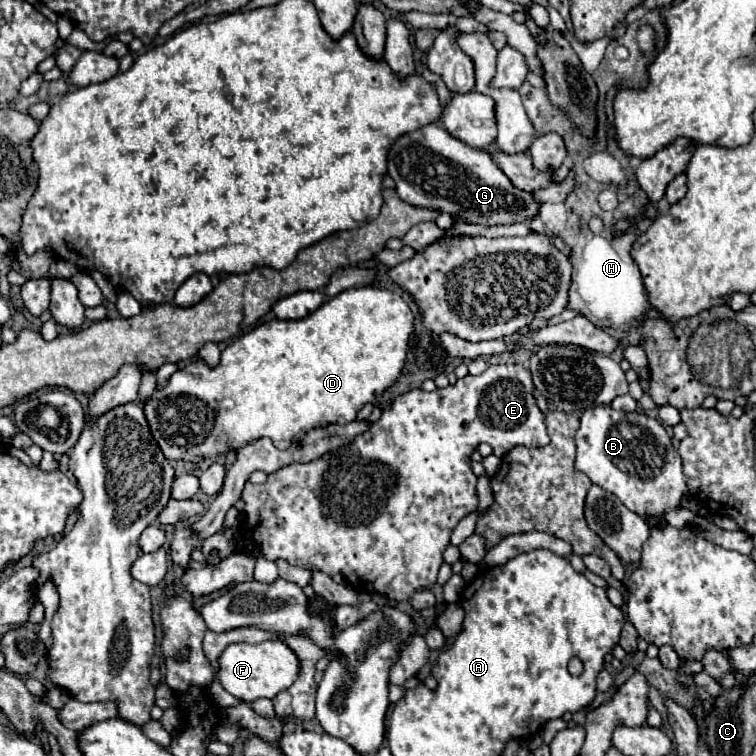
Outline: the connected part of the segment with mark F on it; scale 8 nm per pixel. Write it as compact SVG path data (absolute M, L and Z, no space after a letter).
M265 640L261 644L231 644L219 656L217 678L221 686L243 702L255 702L259 698L275 698L281 690L287 690L299 674L299 660L293 650L281 640Z

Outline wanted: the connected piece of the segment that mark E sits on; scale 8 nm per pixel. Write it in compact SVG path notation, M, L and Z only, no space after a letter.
M495 364L495 366L489 366L479 376L467 374L465 378L457 380L455 386L437 388L433 392L425 392L421 388L409 390L409 392L397 396L393 400L393 404L387 410L383 410L381 418L377 422L373 422L363 434L359 434L359 438L355 438L355 442L351 442L351 446L343 446L343 450L335 450L335 454L325 454L323 458L317 458L315 462L285 466L285 468L277 470L275 474L269 474L269 478L263 484L253 484L247 480L247 484L243 488L243 496L241 496L245 502L241 532L247 540L251 540L259 548L261 556L265 556L271 562L283 558L289 564L301 566L307 570L323 570L329 576L341 574L341 576L345 576L349 586L353 586L357 592L379 592L379 594L385 594L395 604L407 602L411 598L411 594L415 594L417 590L431 588L435 584L439 566L443 564L443 550L449 546L453 528L459 524L461 518L465 518L467 514L477 510L477 492L475 492L477 476L471 470L471 454L477 450L477 446L481 442L487 442L497 456L507 454L509 450L513 450L519 444L527 446L527 448L547 446L549 436L547 436L545 416L537 408L533 390L535 390L535 384L531 380L531 372L523 364Z

